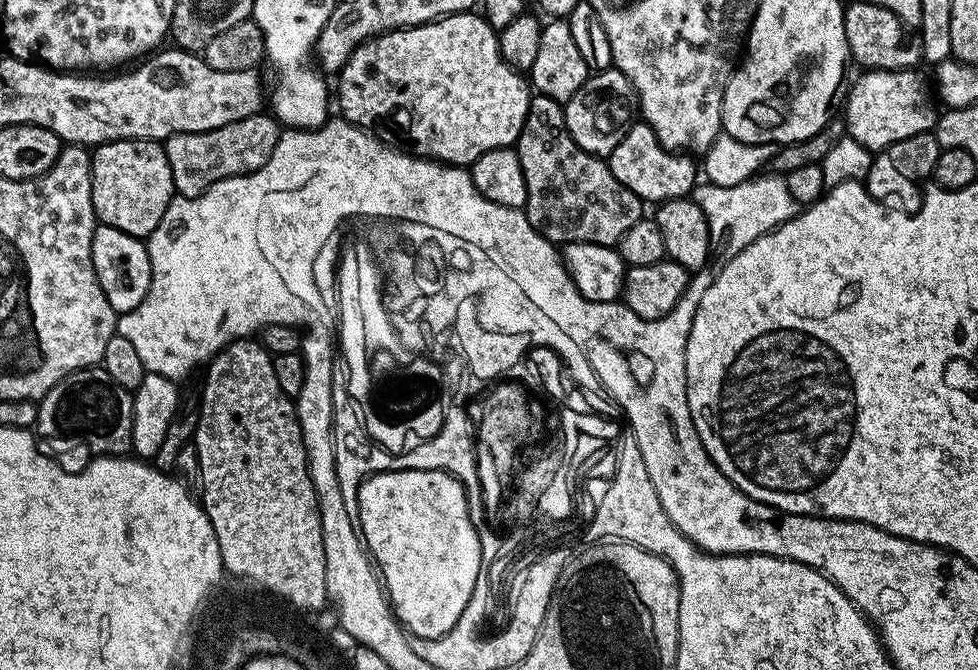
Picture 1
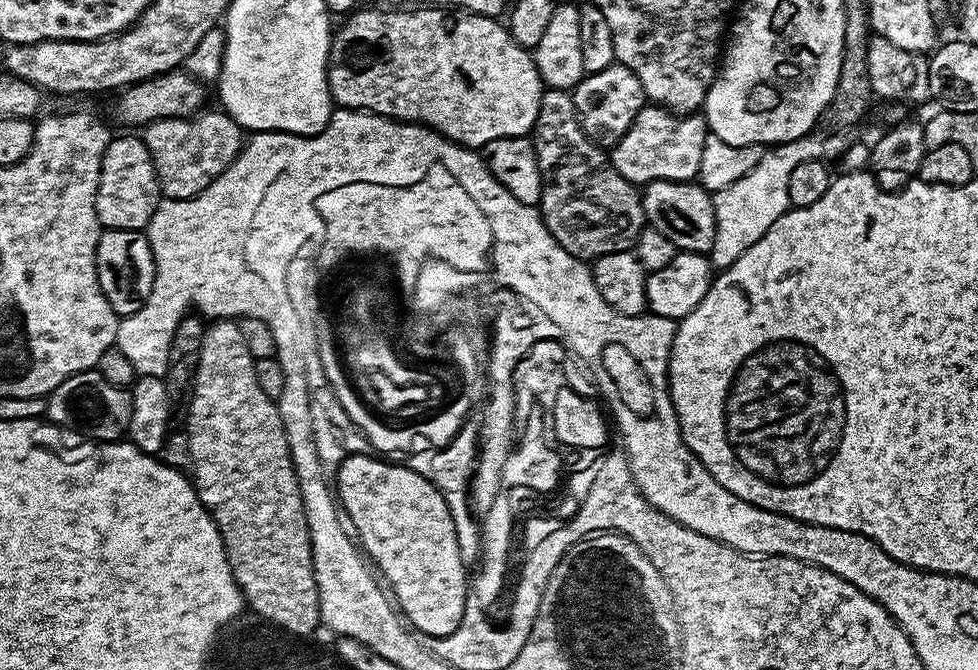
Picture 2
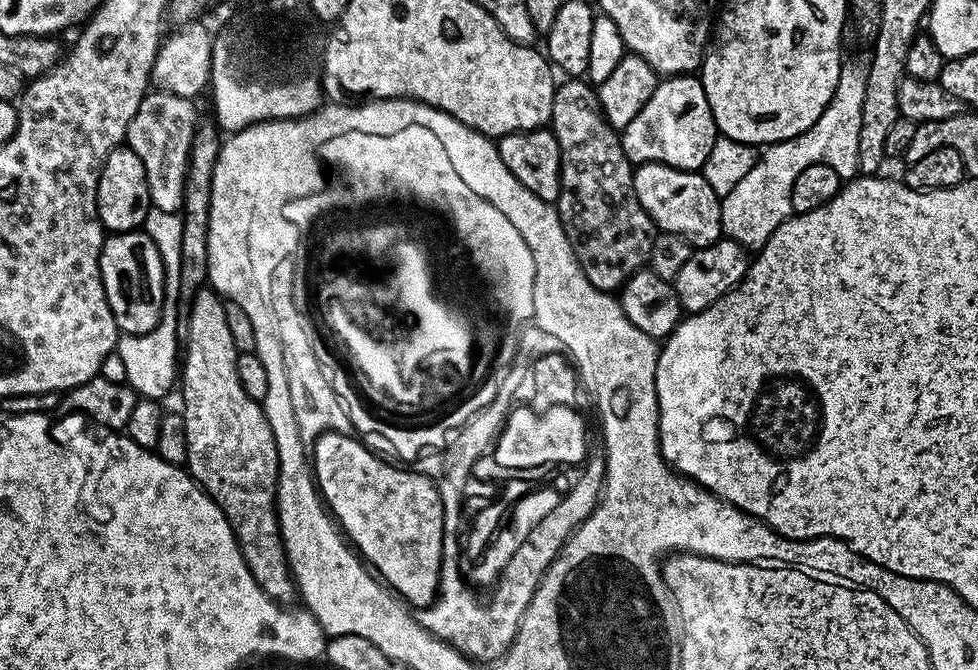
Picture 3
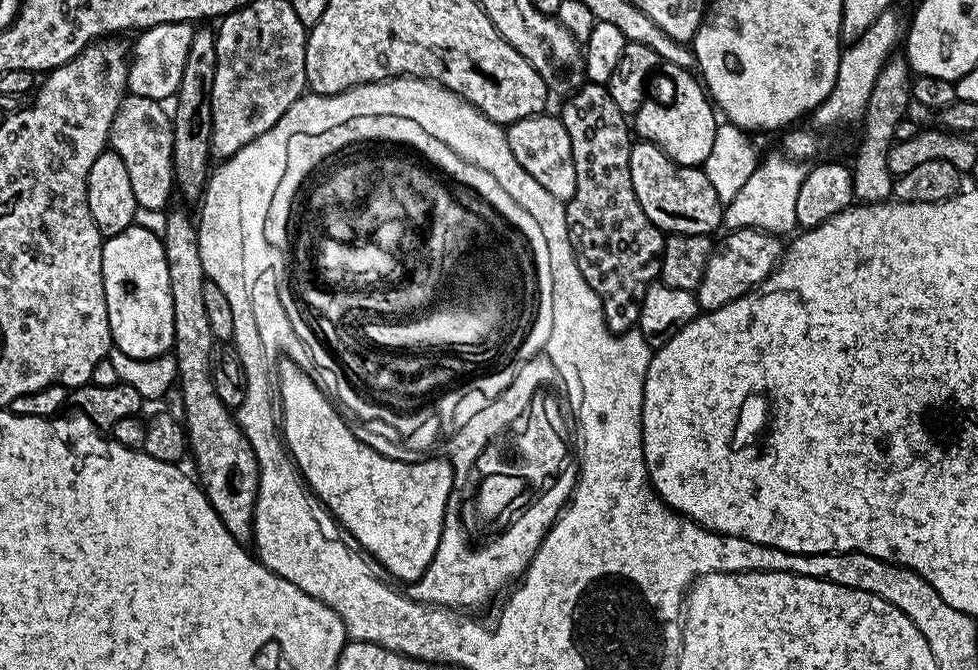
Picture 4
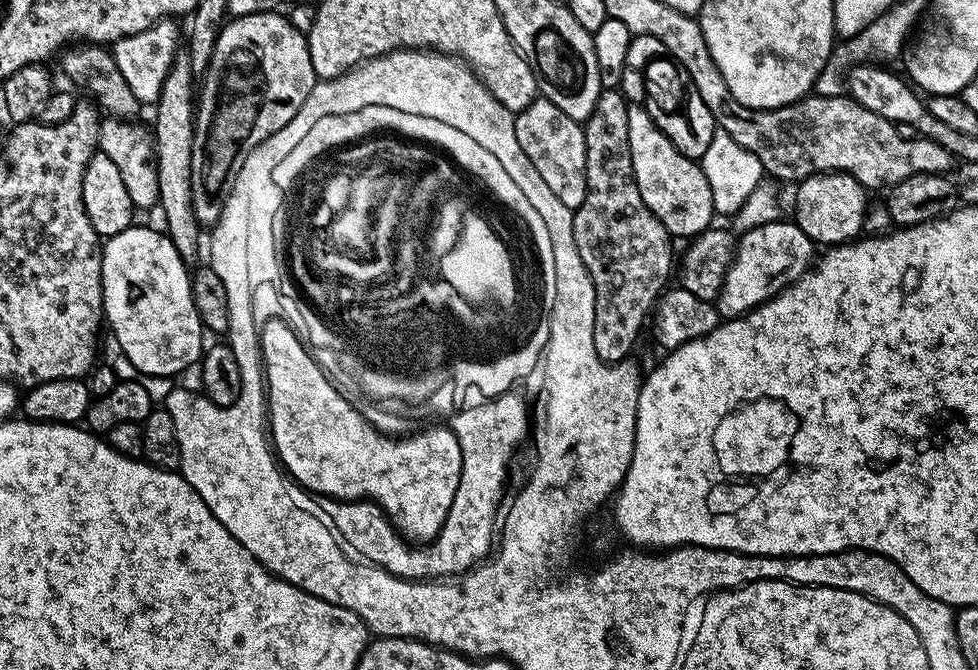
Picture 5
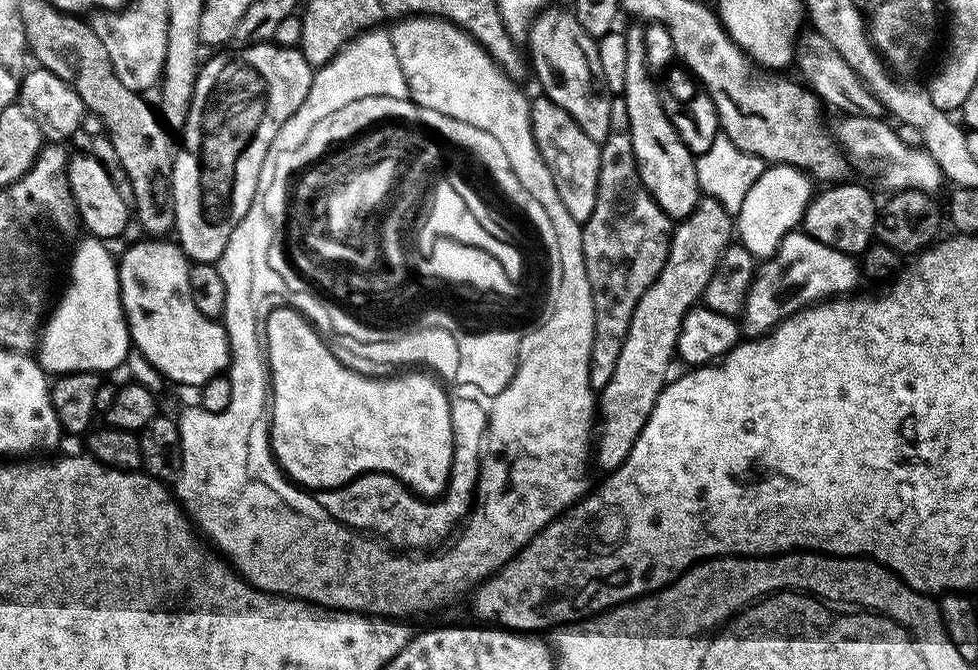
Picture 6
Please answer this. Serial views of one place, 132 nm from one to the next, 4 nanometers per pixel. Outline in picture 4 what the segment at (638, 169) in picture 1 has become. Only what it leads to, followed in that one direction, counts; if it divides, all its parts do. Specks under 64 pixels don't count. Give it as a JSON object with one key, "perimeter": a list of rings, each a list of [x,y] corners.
{"perimeter":[[[670,64],[667,65],[666,71],[668,80],[672,83],[672,101],[669,104],[659,104],[652,98],[645,99],[643,106],[634,114],[635,135],[641,141],[658,146],[675,164],[687,168],[702,166],[706,158],[710,158],[710,150],[714,146],[718,123],[717,109],[703,83],[689,69]]]}

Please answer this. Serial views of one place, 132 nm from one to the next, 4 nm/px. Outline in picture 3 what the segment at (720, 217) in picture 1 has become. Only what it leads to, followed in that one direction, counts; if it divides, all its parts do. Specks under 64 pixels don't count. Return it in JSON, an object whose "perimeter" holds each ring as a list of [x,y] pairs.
{"perimeter":[[[867,55],[856,56],[853,60],[845,59],[840,66],[836,92],[822,110],[818,122],[814,122],[814,126],[810,126],[810,130],[806,130],[794,138],[767,145],[757,155],[754,170],[750,170],[750,174],[746,174],[746,178],[742,178],[742,182],[738,182],[738,186],[734,186],[734,190],[730,190],[730,194],[722,197],[720,201],[722,233],[727,239],[738,242],[740,247],[745,250],[759,250],[768,241],[770,234],[774,234],[774,230],[778,230],[778,226],[782,226],[782,222],[793,215],[790,194],[794,190],[794,178],[798,178],[798,174],[802,174],[802,170],[806,170],[806,166],[834,165],[841,181],[847,182],[856,179],[860,172],[858,133],[862,131],[862,94],[866,94],[866,78],[870,74],[871,65],[872,61]]]}

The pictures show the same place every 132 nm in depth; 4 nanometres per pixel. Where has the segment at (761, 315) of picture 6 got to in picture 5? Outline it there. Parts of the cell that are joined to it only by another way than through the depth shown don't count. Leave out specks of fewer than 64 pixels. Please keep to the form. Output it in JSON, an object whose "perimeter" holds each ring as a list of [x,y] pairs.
{"perimeter":[[[781,218],[751,228],[749,232],[739,233],[736,241],[736,253],[726,270],[722,290],[714,301],[716,312],[724,320],[733,320],[735,316],[744,316],[758,305],[774,298],[783,288],[795,280],[803,278],[814,264],[814,245],[812,239],[795,222],[786,222]]]}

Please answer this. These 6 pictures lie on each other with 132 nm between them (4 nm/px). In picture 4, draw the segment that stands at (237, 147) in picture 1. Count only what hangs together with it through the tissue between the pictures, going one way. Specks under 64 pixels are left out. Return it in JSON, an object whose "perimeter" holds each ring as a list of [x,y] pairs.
{"perimeter":[[[125,95],[108,135],[111,151],[122,158],[127,172],[130,173],[130,187],[134,190],[136,207],[155,212],[164,212],[169,207],[168,195],[173,195],[174,192],[172,117],[169,109],[164,108],[167,107],[159,100]]]}

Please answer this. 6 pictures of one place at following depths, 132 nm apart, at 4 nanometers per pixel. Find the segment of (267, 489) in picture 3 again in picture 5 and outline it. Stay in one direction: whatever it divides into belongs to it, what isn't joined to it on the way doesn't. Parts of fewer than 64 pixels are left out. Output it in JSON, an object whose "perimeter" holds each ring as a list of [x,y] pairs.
{"perimeter":[[[177,51],[174,62],[166,74],[166,82],[162,82],[162,94],[156,100],[156,128],[154,127],[154,147],[156,149],[156,169],[158,170],[158,194],[160,195],[159,211],[164,211],[164,220],[168,223],[166,235],[174,242],[178,254],[186,262],[192,262],[196,251],[200,248],[200,232],[202,225],[196,221],[196,211],[192,208],[192,183],[190,182],[190,162],[194,154],[194,130],[196,129],[196,113],[194,111],[194,77],[187,51]]]}

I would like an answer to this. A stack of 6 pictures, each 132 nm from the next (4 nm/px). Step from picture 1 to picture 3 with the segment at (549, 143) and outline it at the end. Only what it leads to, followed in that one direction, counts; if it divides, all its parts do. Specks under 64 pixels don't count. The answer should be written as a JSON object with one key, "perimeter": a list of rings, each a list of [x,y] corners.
{"perimeter":[[[568,78],[563,82],[556,85],[550,121],[550,130],[560,151],[560,199],[555,201],[556,211],[560,214],[566,238],[586,278],[590,278],[598,290],[612,294],[623,288],[632,275],[647,265],[650,246],[654,246],[658,229],[652,223],[650,214],[646,214],[642,202],[638,202],[632,177],[634,166],[622,150],[617,129],[608,124],[608,119],[600,111],[596,88],[584,78]]]}

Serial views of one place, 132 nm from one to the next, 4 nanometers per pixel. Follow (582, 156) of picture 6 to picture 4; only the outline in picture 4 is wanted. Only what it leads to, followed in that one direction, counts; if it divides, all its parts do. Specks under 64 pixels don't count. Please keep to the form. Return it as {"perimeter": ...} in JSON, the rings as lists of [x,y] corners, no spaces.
{"perimeter":[[[548,115],[527,116],[507,125],[510,154],[514,154],[522,170],[526,170],[526,174],[531,174],[545,190],[550,190],[554,198],[567,202],[574,198],[576,185],[574,150],[570,150],[570,134],[566,134],[566,126],[562,126],[559,115]]]}

